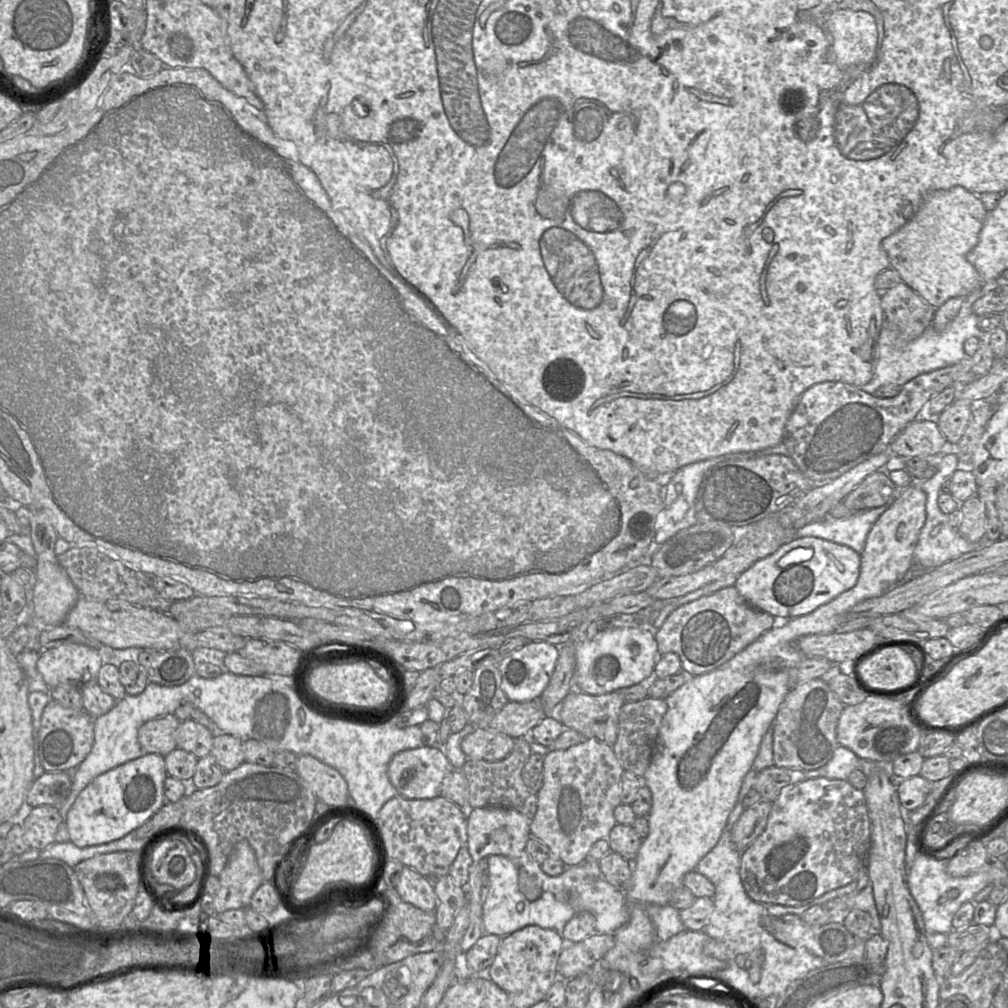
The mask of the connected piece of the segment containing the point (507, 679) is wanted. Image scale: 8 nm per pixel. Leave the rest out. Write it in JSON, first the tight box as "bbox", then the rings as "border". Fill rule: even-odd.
{"bbox":[498,641,560,703],"border":[[[543,641],[528,642],[522,648],[511,652],[498,663],[501,688],[509,701],[522,703],[539,699],[554,672],[559,658],[560,646]]]}

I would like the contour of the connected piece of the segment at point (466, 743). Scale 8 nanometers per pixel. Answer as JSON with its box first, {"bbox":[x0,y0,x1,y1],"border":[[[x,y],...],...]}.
{"bbox":[461,728,515,762],"border":[[[476,728],[461,742],[467,759],[496,762],[513,750],[515,739],[493,729]]]}

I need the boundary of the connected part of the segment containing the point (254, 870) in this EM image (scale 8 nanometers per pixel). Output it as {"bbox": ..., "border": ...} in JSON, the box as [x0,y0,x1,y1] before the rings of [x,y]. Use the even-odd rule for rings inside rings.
{"bbox":[214,840,263,914],"border":[[[247,840],[236,844],[218,877],[220,889],[214,896],[217,914],[250,907],[251,898],[263,880],[254,850]]]}

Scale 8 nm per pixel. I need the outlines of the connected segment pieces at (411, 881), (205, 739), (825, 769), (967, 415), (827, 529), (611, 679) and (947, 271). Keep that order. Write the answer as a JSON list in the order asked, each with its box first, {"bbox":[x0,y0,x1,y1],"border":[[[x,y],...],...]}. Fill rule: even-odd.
[{"bbox":[395,866,437,911],"border":[[[404,866],[395,888],[403,901],[424,911],[434,911],[437,896],[431,879],[414,869]]]},{"bbox":[176,719,213,759],"border":[[[187,719],[176,730],[176,744],[200,759],[211,754],[213,735],[205,726]]]},{"bbox":[805,745,859,780],"border":[[[839,745],[827,764],[815,770],[805,771],[805,778],[847,780],[852,771],[858,768],[858,763],[859,757],[854,752]]]},{"bbox":[936,400,971,444],"border":[[[954,400],[937,418],[936,423],[946,441],[957,444],[971,418],[970,400]]]},{"bbox":[796,499,895,554],"border":[[[895,499],[878,508],[853,512],[845,518],[824,518],[812,522],[796,532],[796,538],[816,537],[845,545],[861,554],[867,536],[878,518],[889,509]]]},{"bbox":[574,627,660,695],"border":[[[617,627],[603,631],[593,639],[575,644],[574,688],[589,695],[603,695],[650,681],[654,677],[654,667],[660,656],[655,640],[656,631]]]},{"bbox":[882,186,987,309],"border":[[[961,186],[930,192],[916,214],[882,240],[890,267],[936,309],[951,298],[967,297],[981,286],[981,277],[966,255],[977,244],[987,213],[980,198]]]}]

